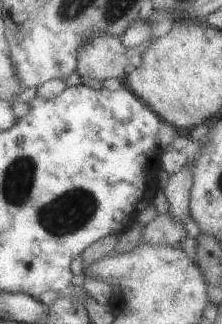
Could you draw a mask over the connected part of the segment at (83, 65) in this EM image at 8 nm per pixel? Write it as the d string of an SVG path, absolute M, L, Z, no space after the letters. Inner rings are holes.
M97 34L79 50L75 71L82 80L102 83L107 79L124 80L130 61L130 51L122 46L118 38Z

